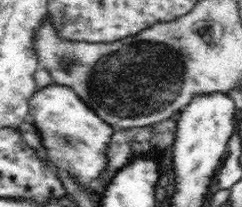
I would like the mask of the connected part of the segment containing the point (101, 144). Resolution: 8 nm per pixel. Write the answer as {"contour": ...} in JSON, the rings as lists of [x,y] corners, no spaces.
{"contour":[[[51,84],[38,90],[29,102],[28,118],[38,130],[45,157],[56,167],[70,171],[84,189],[102,177],[115,124],[106,123],[70,87]]]}

